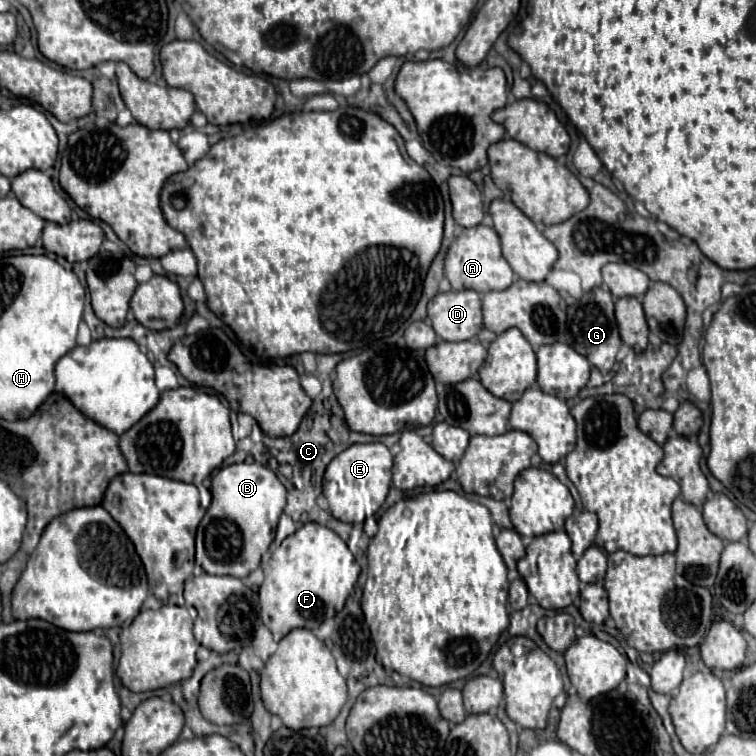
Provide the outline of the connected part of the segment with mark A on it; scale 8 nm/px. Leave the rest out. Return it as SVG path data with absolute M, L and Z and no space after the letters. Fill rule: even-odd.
M477 225L471 229L465 229L455 243L449 247L445 257L445 275L453 289L473 289L479 293L487 291L503 291L513 283L513 269L501 255L501 243L499 235L493 227Z

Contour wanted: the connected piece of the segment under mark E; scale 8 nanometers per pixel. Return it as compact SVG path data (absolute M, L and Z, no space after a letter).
M357 443L341 451L329 465L323 477L323 495L329 501L329 509L335 519L361 525L369 513L377 513L385 503L391 487L393 455L383 443Z

